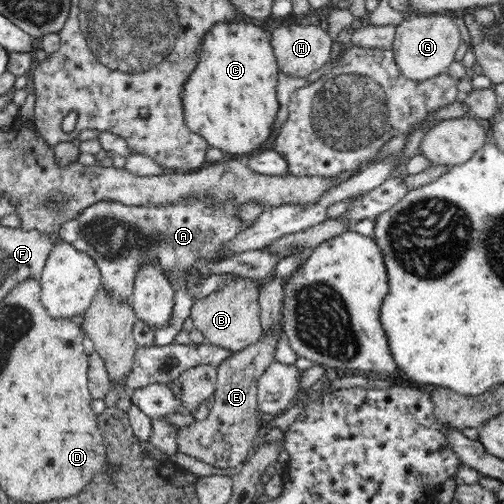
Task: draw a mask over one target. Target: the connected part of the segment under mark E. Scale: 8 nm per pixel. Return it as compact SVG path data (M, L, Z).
M278 333L264 335L258 342L231 353L217 368L217 385L210 402L209 414L200 421L182 427L175 439L177 452L202 461L216 469L238 470L261 439L264 417L257 402L257 382L274 361Z

